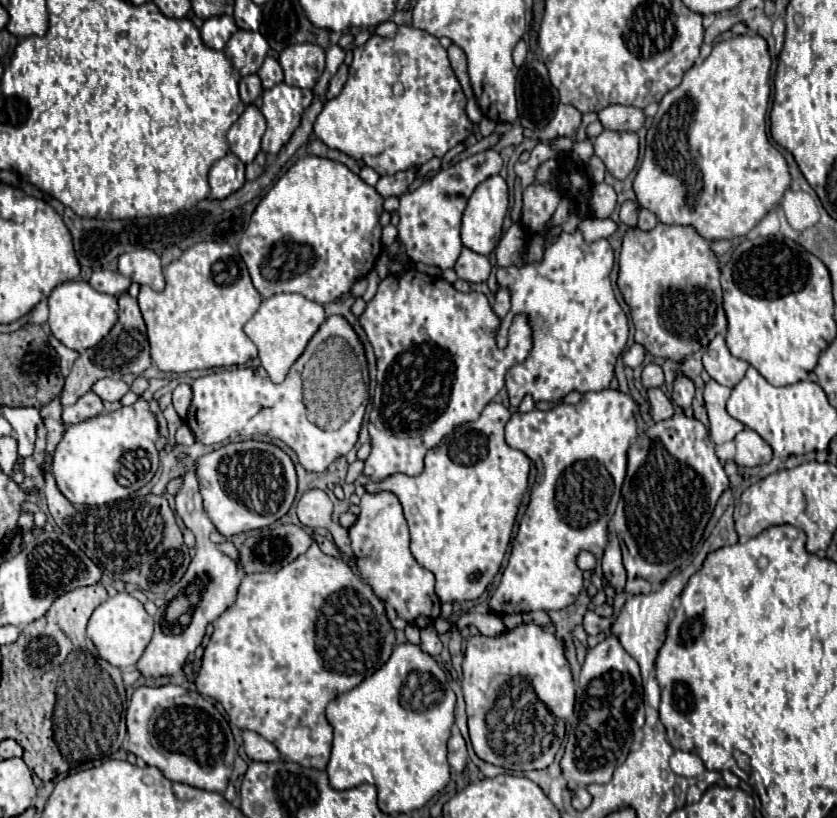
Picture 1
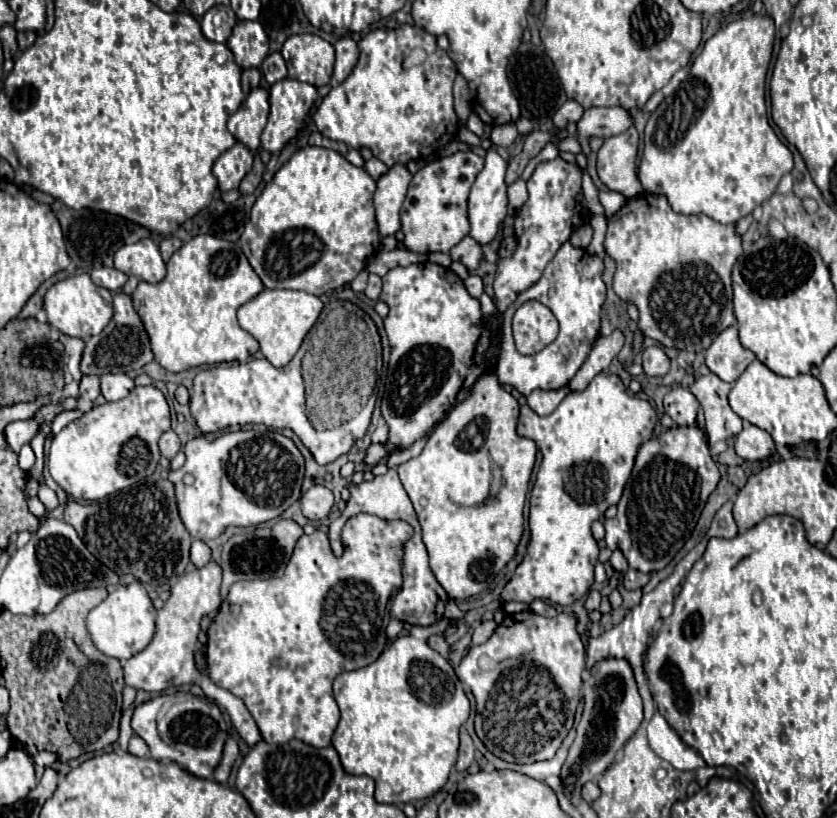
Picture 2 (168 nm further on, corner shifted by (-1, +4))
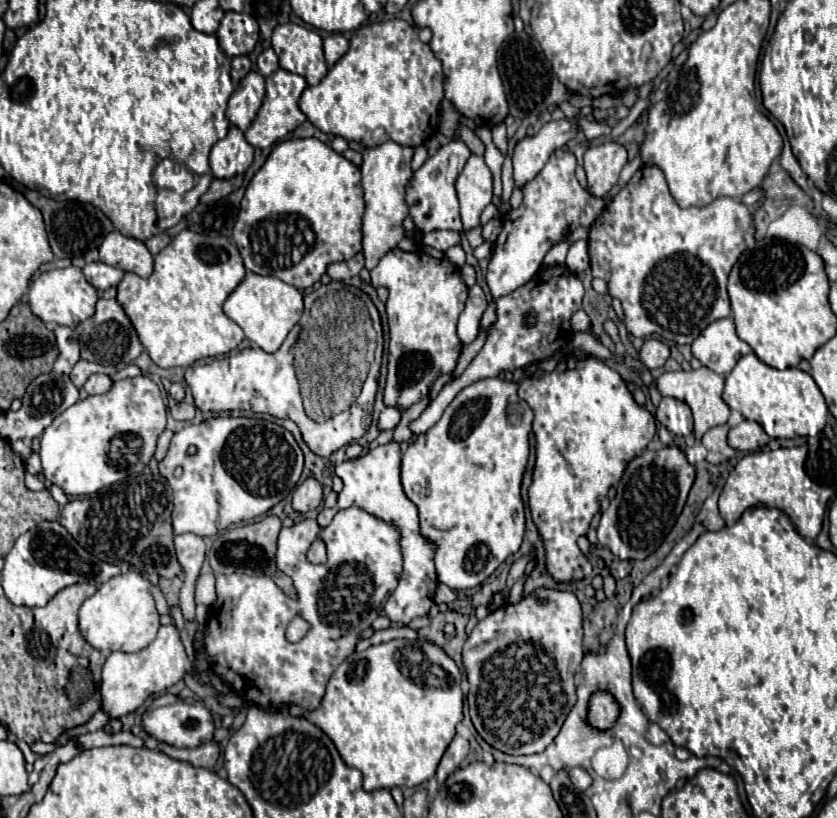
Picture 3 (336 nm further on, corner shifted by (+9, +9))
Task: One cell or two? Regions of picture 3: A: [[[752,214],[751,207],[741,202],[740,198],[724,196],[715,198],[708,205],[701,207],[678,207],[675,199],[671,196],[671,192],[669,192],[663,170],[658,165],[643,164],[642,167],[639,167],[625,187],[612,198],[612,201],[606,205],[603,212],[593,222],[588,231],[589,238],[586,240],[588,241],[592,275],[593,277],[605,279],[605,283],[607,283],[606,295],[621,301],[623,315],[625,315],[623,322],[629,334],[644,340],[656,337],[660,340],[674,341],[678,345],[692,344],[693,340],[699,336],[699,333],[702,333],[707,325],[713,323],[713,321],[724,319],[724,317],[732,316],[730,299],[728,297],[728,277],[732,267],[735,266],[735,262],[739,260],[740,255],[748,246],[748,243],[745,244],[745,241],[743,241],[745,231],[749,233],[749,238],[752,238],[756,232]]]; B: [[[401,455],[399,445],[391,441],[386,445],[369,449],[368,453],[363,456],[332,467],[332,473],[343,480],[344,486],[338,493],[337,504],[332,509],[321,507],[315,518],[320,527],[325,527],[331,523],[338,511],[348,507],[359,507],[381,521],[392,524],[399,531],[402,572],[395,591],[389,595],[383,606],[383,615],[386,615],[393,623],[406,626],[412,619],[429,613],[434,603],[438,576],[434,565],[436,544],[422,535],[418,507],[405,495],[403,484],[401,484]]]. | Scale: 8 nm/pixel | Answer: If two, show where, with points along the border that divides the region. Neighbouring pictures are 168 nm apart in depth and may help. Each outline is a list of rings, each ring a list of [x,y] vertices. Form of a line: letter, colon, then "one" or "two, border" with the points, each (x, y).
A: one
B: one

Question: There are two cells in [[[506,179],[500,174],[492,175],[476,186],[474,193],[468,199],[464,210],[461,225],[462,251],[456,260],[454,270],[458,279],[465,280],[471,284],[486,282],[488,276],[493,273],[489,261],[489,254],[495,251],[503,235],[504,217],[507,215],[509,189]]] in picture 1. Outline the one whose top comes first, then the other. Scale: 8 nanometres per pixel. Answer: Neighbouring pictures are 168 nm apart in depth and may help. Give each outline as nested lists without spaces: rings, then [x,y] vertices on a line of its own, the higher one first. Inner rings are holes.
[[[496,174],[476,186],[474,193],[468,199],[462,217],[461,239],[463,247],[470,248],[477,254],[483,254],[486,257],[495,251],[498,243],[500,243],[501,235],[504,233],[502,223],[504,223],[504,217],[509,210],[509,189],[506,184],[506,179],[500,174]]]
[[[465,247],[462,248],[453,269],[456,271],[458,279],[471,284],[486,282],[488,276],[493,273],[488,257]]]

